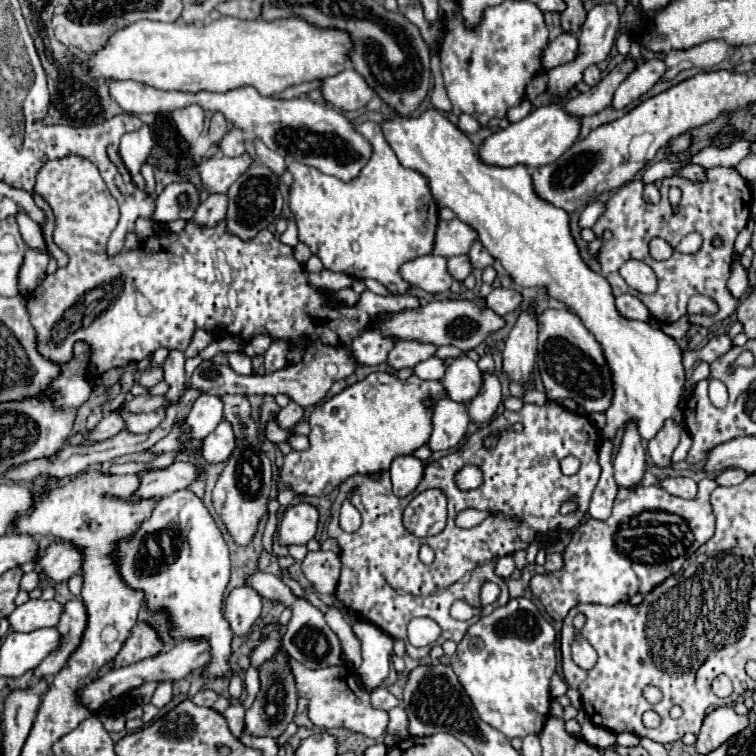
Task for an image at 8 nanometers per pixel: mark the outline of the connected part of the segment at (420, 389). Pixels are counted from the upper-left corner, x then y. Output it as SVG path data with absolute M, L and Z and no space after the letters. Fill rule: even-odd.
M377 372L369 374L365 380L345 388L337 396L321 402L309 416L311 432L309 432L309 448L305 452L291 450L283 458L283 466L277 470L277 492L291 490L295 496L329 496L339 484L343 484L349 476L367 474L371 478L379 478L381 472L389 470L391 460L397 456L411 454L419 446L427 442L431 434L431 410L423 406L423 398L441 398L445 396L441 382L427 382L417 376L407 380L397 380L391 374Z

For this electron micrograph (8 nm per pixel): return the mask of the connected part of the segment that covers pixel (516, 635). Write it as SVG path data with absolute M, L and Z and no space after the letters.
M513 598L505 606L495 608L489 616L481 616L471 624L465 638L457 644L451 666L455 668L465 692L471 696L479 716L507 738L525 738L543 730L551 702L549 680L555 672L555 630L529 598Z

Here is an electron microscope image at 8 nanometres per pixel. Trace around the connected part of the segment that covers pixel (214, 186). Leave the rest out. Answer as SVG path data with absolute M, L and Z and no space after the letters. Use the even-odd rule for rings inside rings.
M243 154L235 160L225 156L215 156L199 164L199 176L209 194L225 194L227 188L239 178L239 172L251 164L249 154Z

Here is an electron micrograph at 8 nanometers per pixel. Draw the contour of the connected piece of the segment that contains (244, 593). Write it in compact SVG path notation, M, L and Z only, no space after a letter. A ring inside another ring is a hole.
M247 586L233 588L225 600L223 614L227 616L233 634L243 636L261 614L261 596Z

